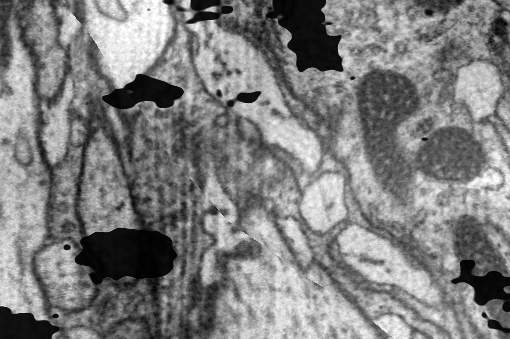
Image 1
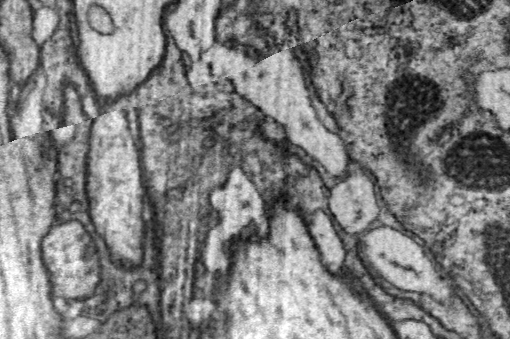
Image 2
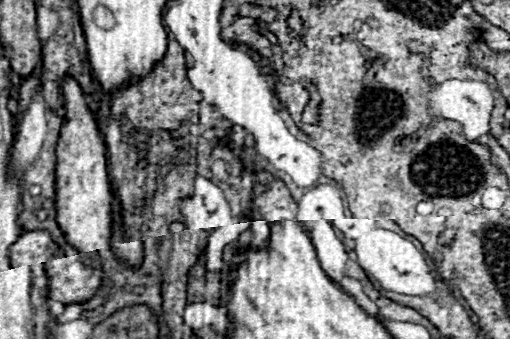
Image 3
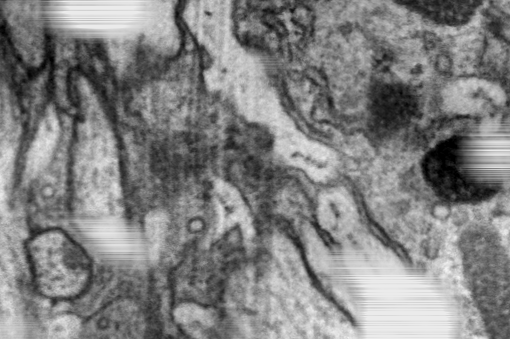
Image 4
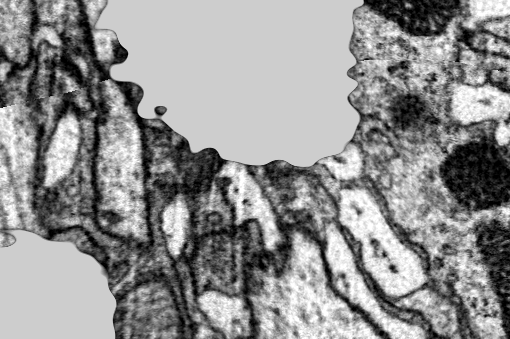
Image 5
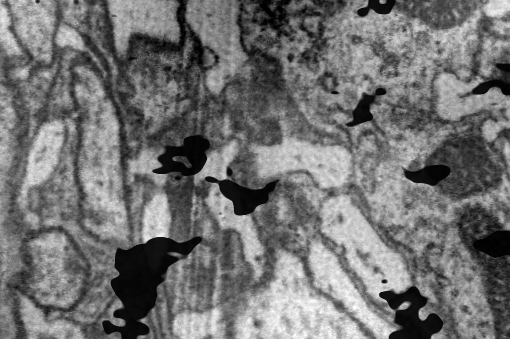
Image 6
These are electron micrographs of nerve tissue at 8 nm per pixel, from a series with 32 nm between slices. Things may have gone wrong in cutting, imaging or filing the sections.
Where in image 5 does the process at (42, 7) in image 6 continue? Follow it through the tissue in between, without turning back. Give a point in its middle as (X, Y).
(8, 0)

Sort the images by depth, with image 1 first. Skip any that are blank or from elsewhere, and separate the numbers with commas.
1, 2, 3, 4, 5, 6

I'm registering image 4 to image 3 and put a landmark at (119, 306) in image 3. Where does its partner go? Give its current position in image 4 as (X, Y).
(108, 301)

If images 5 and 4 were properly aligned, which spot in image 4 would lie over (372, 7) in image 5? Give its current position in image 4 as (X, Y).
(395, 1)

